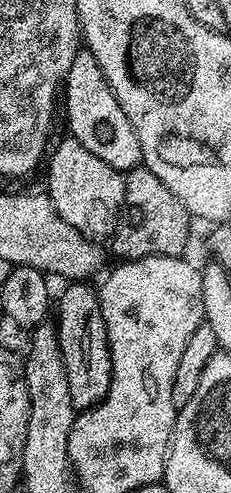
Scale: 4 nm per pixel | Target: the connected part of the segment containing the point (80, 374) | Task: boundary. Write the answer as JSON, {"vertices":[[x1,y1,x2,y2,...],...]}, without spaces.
{"vertices":[[69,283,64,287,66,289,61,293,61,302,55,305,55,328,65,356,71,403,74,410,84,411,100,403,111,387,111,351,98,290,94,286,92,289,89,283]]}

